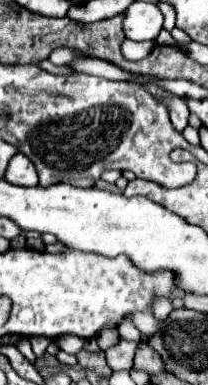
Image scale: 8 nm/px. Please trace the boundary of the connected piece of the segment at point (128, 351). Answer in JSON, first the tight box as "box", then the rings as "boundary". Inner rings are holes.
{"box":[105,339,137,369],"boundary":[[[119,339],[119,343],[115,343],[113,347],[109,347],[105,351],[107,355],[107,363],[111,369],[131,369],[133,367],[133,355],[135,355],[137,343],[135,341],[127,341],[127,339]]]}

